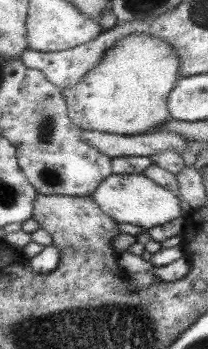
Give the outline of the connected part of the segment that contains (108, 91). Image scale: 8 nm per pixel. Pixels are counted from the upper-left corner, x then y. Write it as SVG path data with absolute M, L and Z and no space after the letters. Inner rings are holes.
M130 34L117 39L117 42L111 45L100 59L93 68L82 75L77 84L71 88L61 89L66 104L66 115L74 125L81 130L127 136L146 133L151 127L171 118L167 108L168 96L181 75L178 56L170 44L158 36Z

